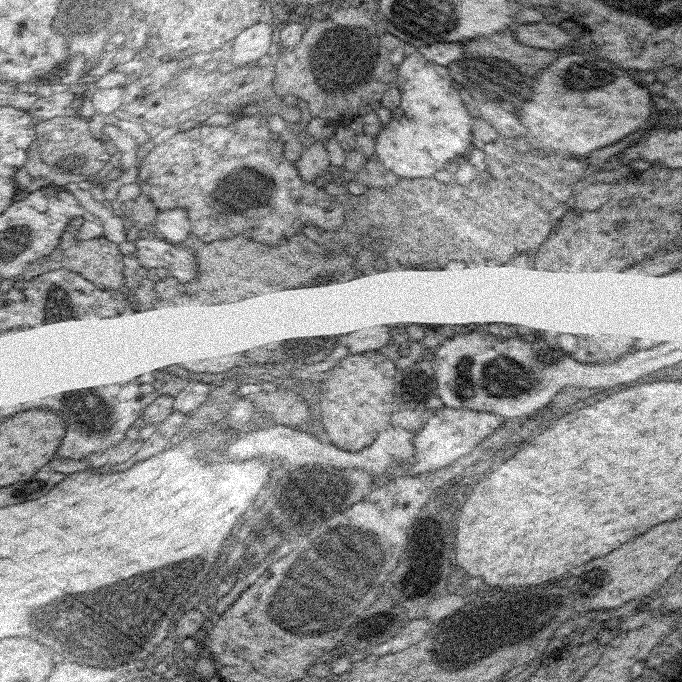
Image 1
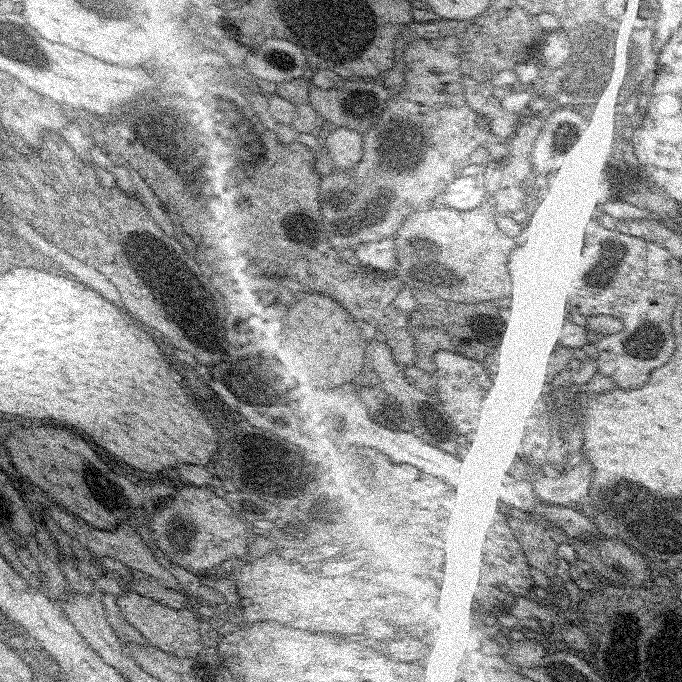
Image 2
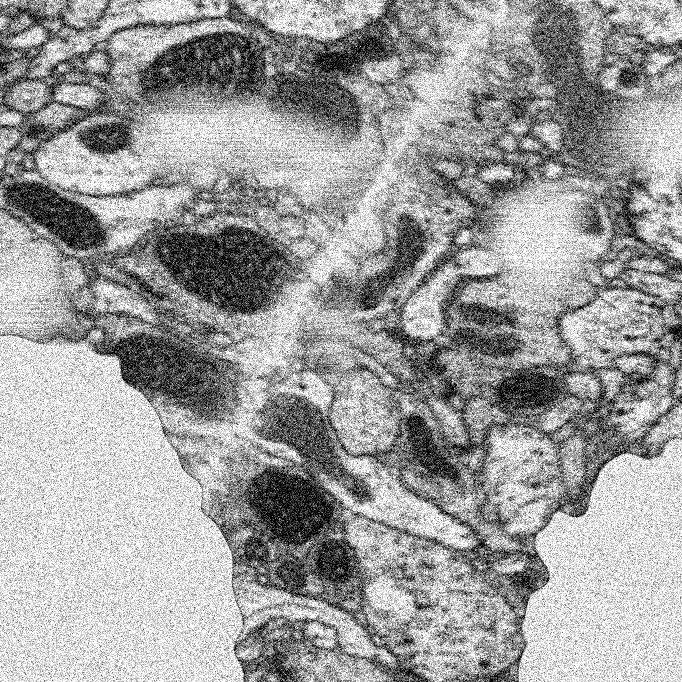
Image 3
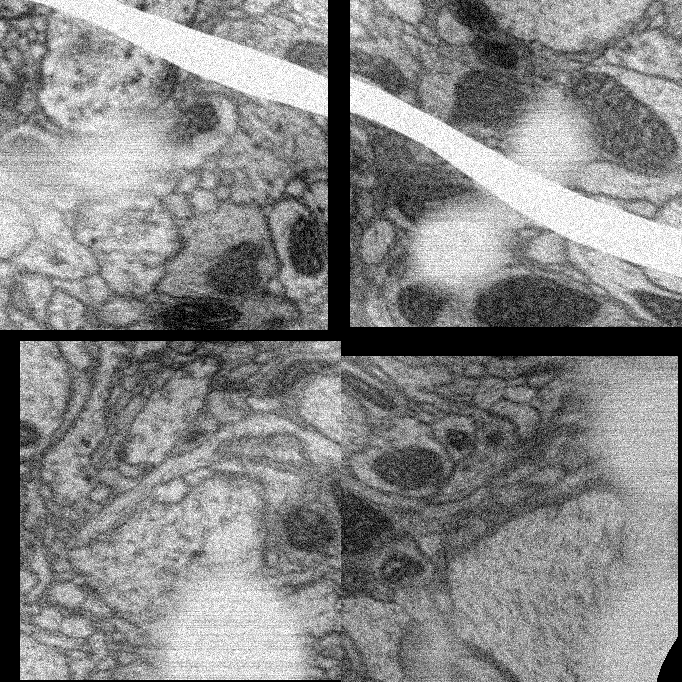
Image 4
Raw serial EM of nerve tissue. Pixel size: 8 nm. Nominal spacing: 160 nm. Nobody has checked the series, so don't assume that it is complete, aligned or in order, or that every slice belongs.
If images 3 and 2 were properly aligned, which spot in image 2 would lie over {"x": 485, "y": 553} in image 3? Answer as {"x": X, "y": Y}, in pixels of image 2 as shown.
{"x": 450, "y": 476}

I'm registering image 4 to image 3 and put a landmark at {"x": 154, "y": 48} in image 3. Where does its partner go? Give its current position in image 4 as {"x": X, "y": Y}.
{"x": 666, "y": 113}

